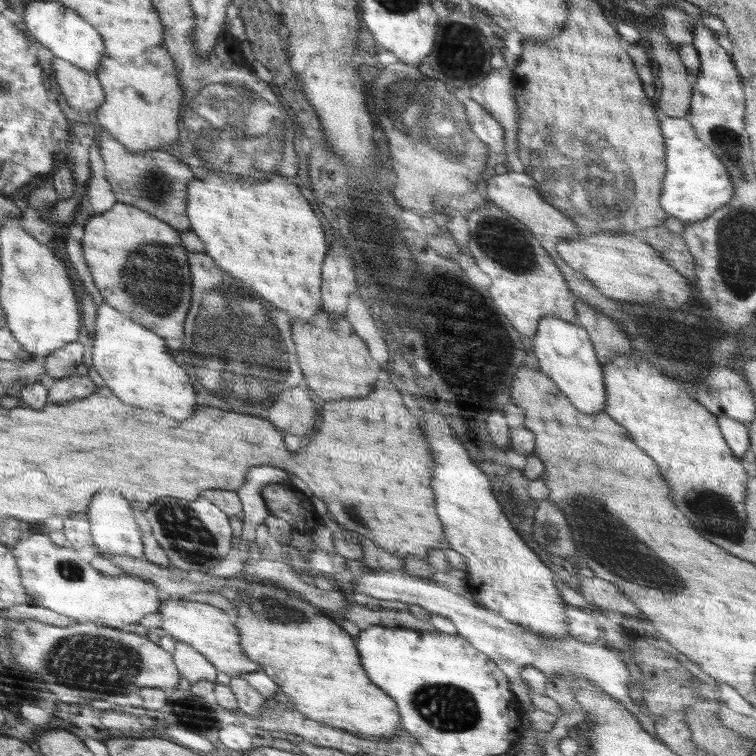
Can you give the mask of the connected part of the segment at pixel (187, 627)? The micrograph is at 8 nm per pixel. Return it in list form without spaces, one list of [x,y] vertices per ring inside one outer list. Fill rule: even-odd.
[[[165,598],[159,606],[158,612],[162,614],[162,630],[169,634],[173,640],[185,642],[195,648],[202,656],[211,662],[217,671],[225,672],[233,679],[240,674],[262,669],[261,665],[250,660],[240,646],[240,635],[234,618],[230,620],[228,614],[224,614],[220,608],[214,608],[210,604],[200,602],[180,602]]]

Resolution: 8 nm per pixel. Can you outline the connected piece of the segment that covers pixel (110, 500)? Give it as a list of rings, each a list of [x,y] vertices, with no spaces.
[[[116,490],[98,492],[98,496],[94,496],[90,502],[88,520],[93,548],[98,550],[100,554],[117,554],[116,556],[126,554],[126,556],[134,556],[134,558],[142,558],[145,555],[142,552],[140,526],[134,520],[134,512],[132,512],[128,500],[124,500],[124,496],[120,492],[116,492]]]

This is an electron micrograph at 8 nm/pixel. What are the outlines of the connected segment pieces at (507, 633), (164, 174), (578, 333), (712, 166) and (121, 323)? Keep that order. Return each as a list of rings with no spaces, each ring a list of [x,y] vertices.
[[[374,569],[362,577],[357,577],[355,593],[364,593],[386,600],[395,600],[416,604],[424,610],[450,618],[455,624],[456,634],[468,638],[470,644],[491,658],[499,669],[509,679],[511,690],[520,702],[520,707],[526,712],[534,711],[528,691],[529,684],[520,676],[520,669],[532,665],[552,676],[556,671],[570,671],[582,675],[591,683],[600,687],[606,694],[619,700],[624,705],[629,704],[628,687],[630,673],[623,659],[602,643],[585,643],[569,635],[563,638],[539,638],[529,628],[506,620],[497,612],[492,612],[478,604],[469,601],[462,593],[450,590],[431,579],[417,577],[398,570]]]
[[[101,130],[96,143],[104,160],[105,179],[110,183],[117,201],[130,204],[159,218],[178,232],[192,230],[186,214],[187,186],[196,174],[182,164],[169,150],[134,152],[121,145],[108,131]]]
[[[543,316],[538,321],[534,340],[534,354],[538,357],[540,370],[550,377],[565,397],[580,411],[592,414],[605,407],[605,384],[602,363],[597,359],[587,330],[575,322]]]
[[[662,117],[659,125],[664,137],[666,172],[659,196],[660,206],[686,224],[693,223],[731,201],[734,187],[720,159],[696,135],[684,117]]]
[[[103,302],[97,308],[91,336],[93,351],[90,364],[103,378],[103,386],[112,390],[124,404],[162,412],[176,420],[184,420],[192,414],[197,404],[195,390],[185,368],[180,365],[180,358],[169,352],[160,335]]]

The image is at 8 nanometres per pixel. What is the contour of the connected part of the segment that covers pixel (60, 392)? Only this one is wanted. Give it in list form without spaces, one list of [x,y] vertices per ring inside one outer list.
[[[72,374],[70,377],[55,379],[48,391],[48,403],[66,403],[82,400],[97,391],[96,384],[87,375]]]

